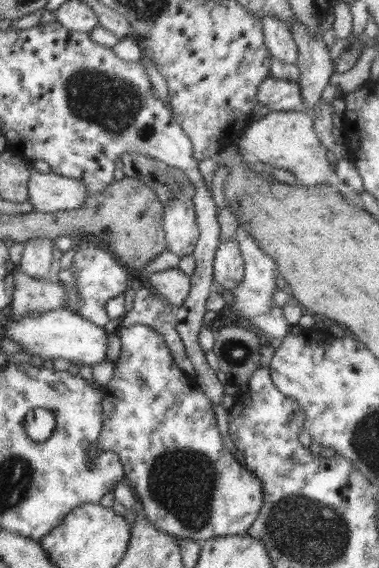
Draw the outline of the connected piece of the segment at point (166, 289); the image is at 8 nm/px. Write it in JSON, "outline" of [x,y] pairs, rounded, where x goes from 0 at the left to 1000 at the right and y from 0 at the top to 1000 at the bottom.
{"outline":[[[472,472],[409,479],[396,482],[391,491],[377,493],[462,544],[488,530],[501,511],[501,486]]]}

